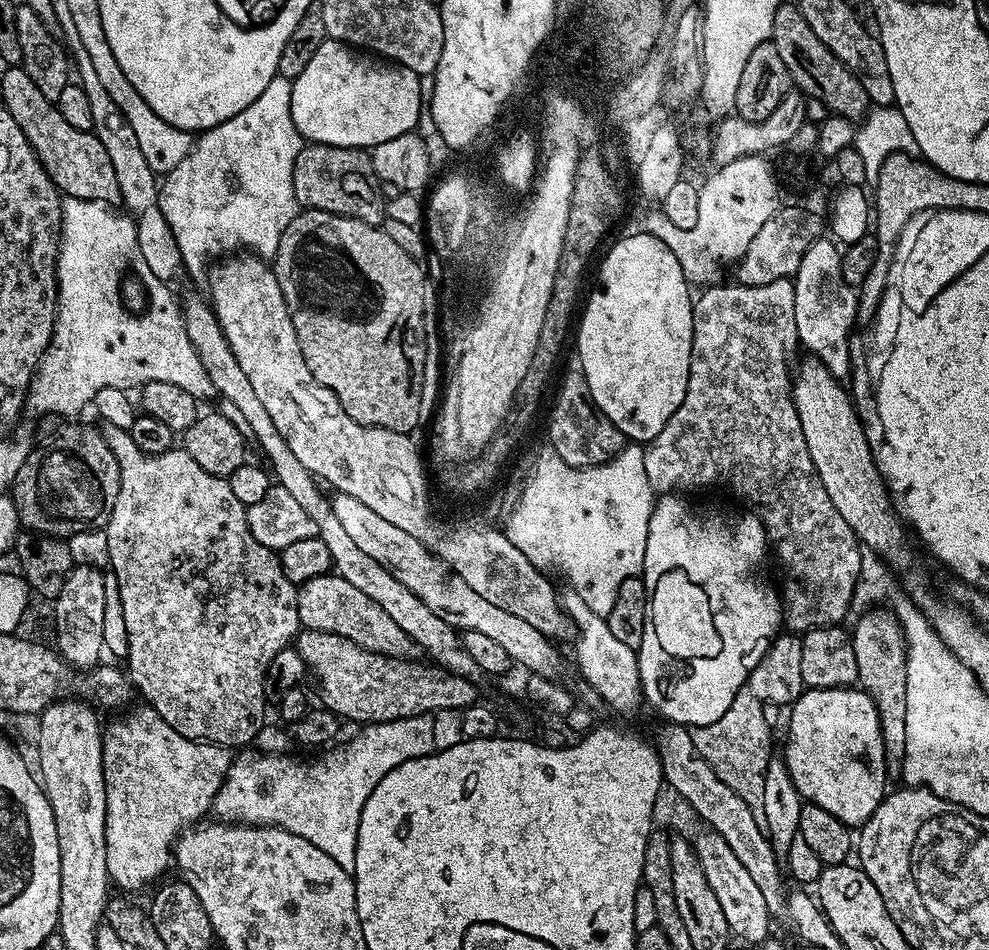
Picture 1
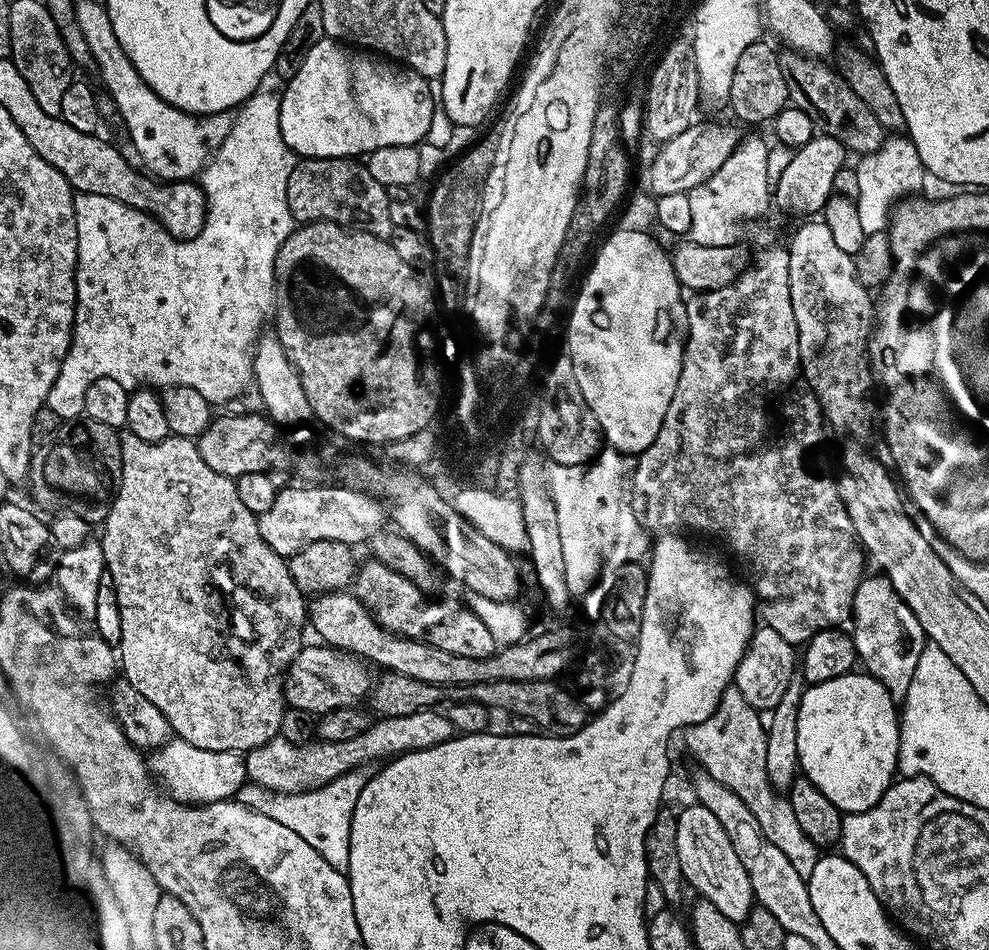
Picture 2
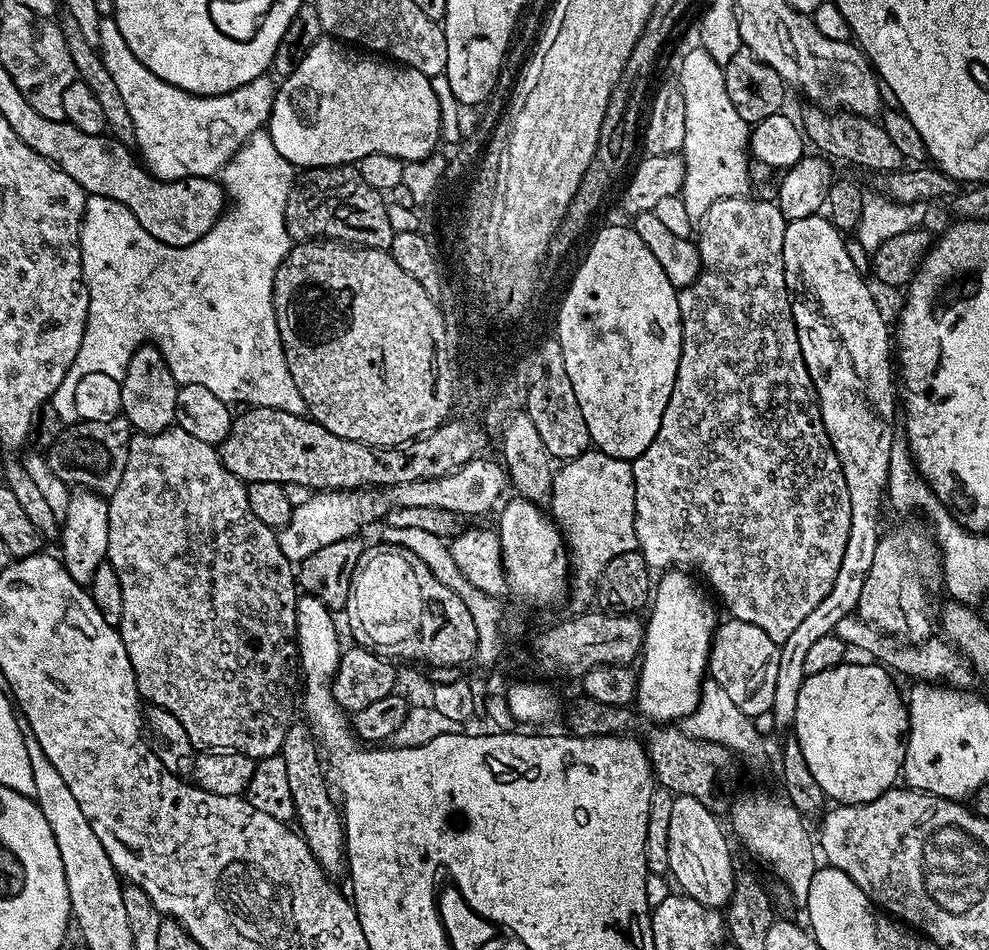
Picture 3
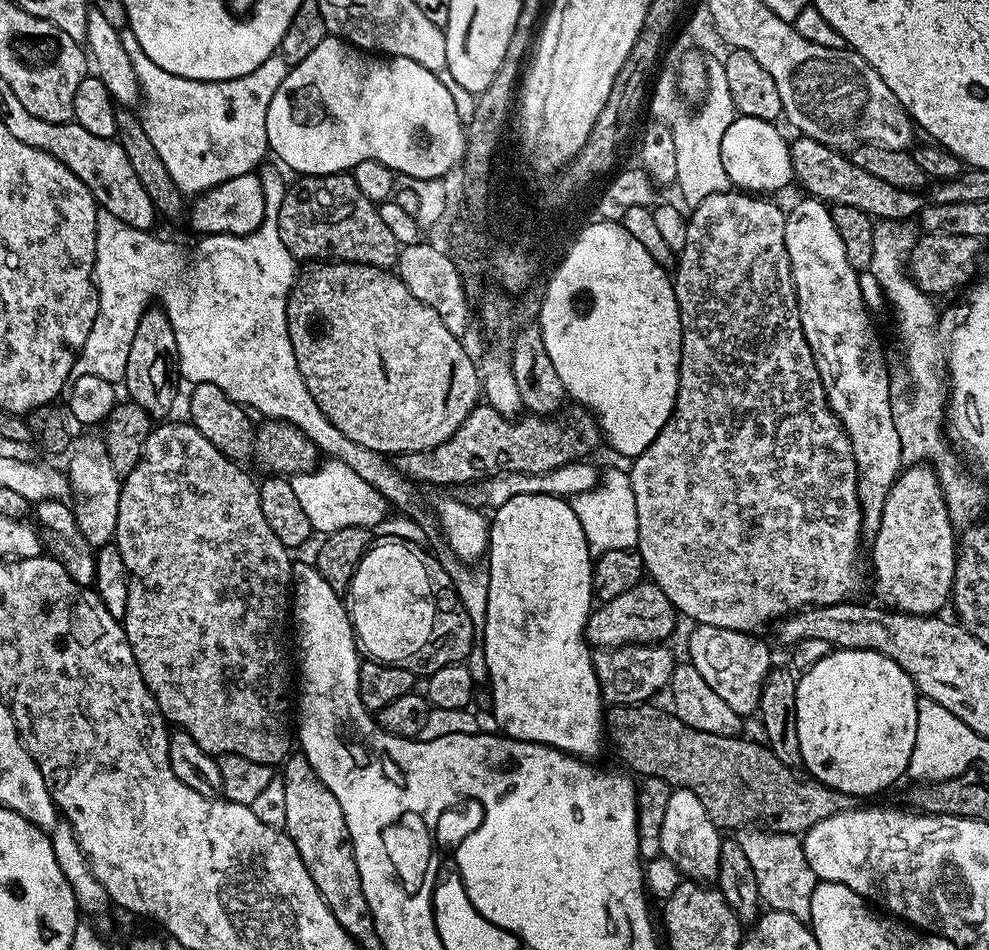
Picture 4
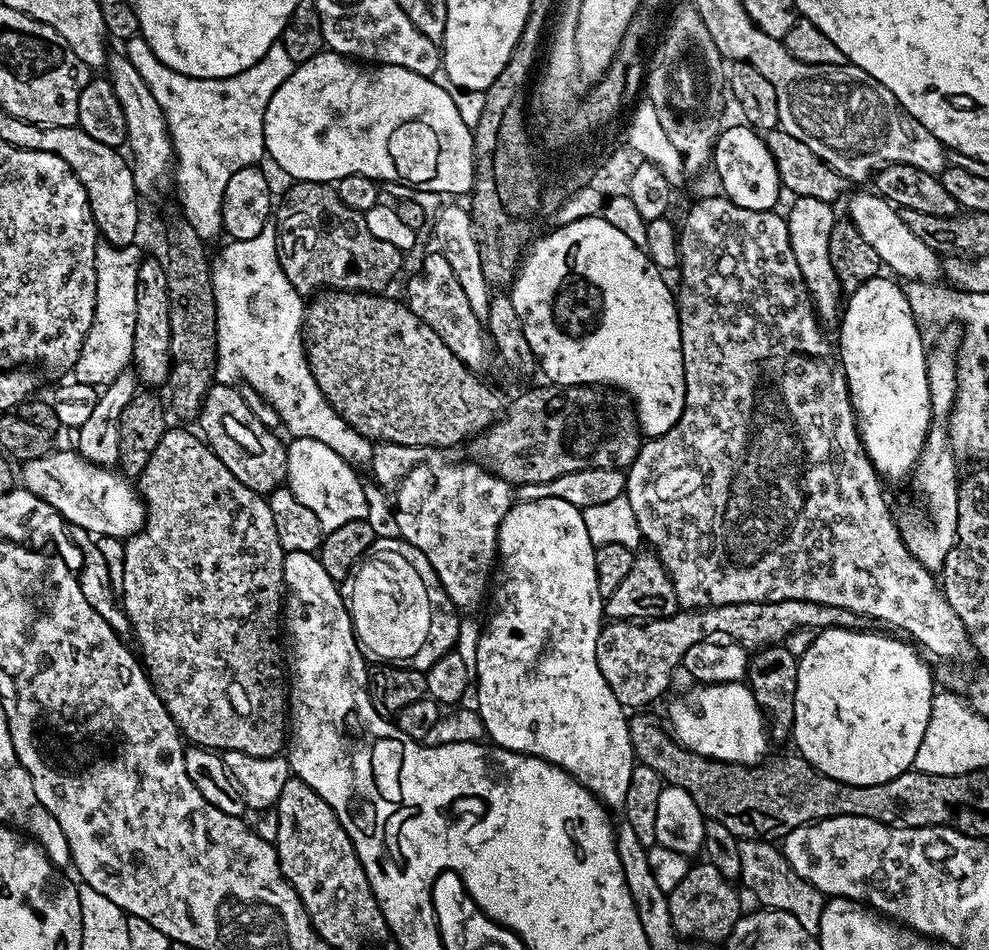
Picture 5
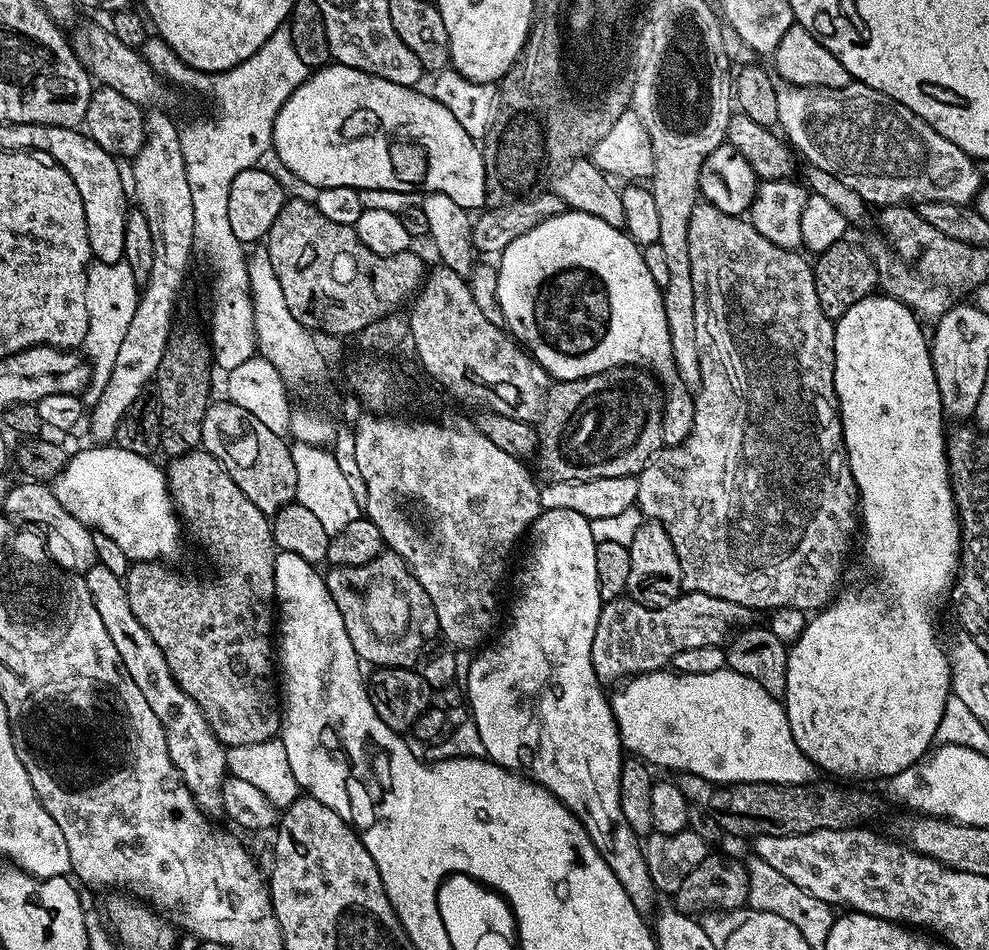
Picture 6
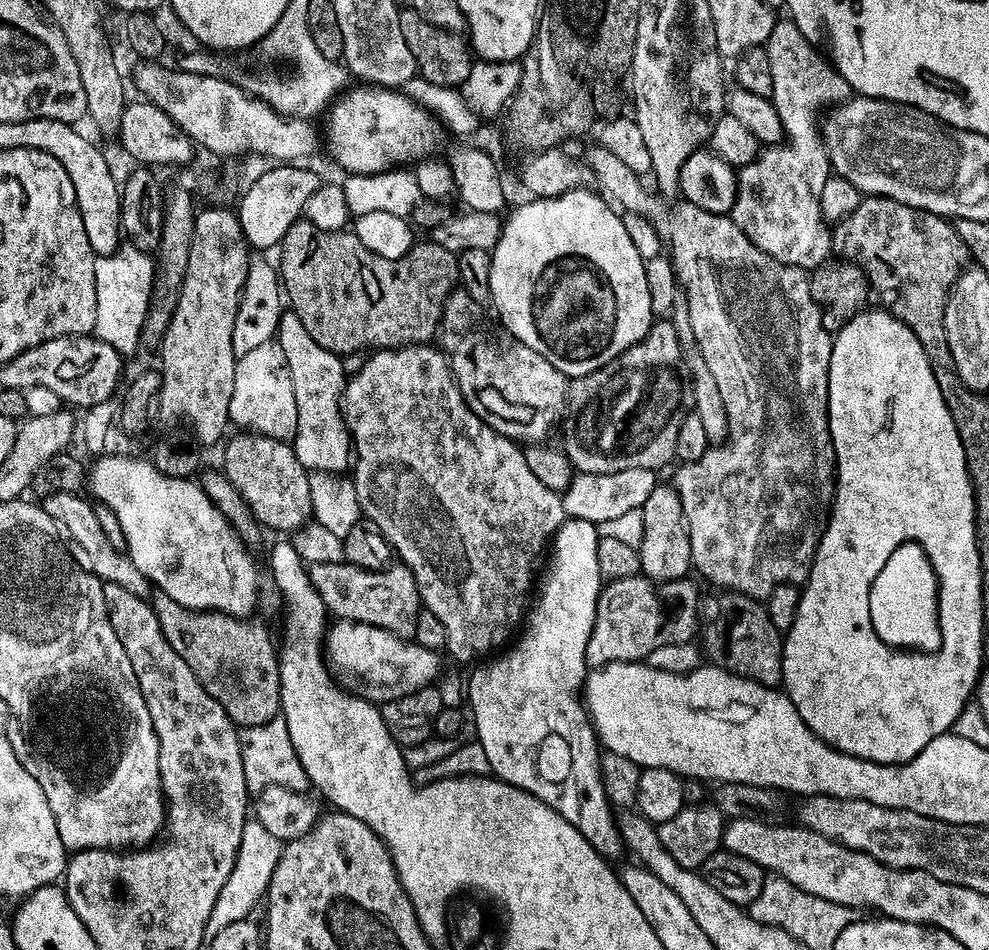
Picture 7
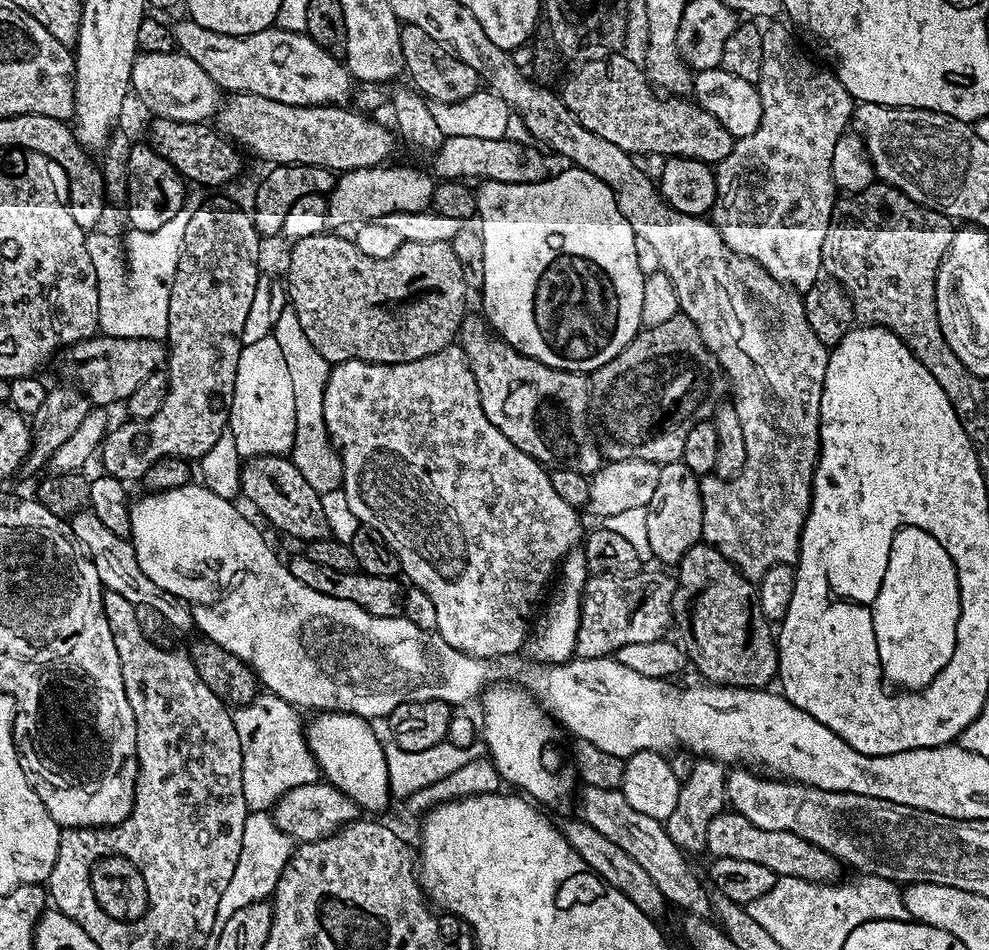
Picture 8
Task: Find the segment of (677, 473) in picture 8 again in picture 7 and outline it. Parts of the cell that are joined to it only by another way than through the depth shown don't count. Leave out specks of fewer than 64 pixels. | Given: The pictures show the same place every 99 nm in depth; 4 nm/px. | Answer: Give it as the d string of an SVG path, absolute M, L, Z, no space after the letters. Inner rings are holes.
M657 483L650 498L646 498L643 509L642 542L638 549L641 573L657 584L685 579L692 568L692 551L680 495L671 483Z

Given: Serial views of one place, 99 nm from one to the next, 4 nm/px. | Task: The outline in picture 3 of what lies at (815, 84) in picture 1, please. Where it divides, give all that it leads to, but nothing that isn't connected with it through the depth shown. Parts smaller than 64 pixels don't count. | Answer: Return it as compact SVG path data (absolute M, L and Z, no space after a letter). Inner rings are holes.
M815 106L809 109L808 117L802 121L803 135L811 143L813 140L825 157L833 161L845 160L846 163L857 164L860 168L869 168L870 171L876 172L875 174L901 171L905 163L904 156L898 154L894 142L890 142L890 134L886 134L883 123L866 116L829 114Z

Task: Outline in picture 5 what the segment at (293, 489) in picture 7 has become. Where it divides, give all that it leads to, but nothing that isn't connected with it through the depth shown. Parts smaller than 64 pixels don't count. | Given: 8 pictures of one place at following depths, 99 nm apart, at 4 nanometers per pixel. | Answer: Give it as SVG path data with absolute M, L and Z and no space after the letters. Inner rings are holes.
M213 383L204 395L204 405L198 417L199 431L209 448L218 454L220 461L252 492L267 494L285 483L287 450L275 431L258 420L247 405L243 391L231 384Z

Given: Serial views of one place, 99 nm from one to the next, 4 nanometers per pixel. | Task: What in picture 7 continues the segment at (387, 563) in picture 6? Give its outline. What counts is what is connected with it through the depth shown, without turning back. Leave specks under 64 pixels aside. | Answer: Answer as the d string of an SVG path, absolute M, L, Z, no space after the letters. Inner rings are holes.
M318 562L307 565L307 570L314 590L318 590L318 598L322 598L333 617L355 620L357 624L368 624L371 628L384 628L405 638L415 633L422 601L414 574L403 563L393 563L380 572L371 572L347 562Z

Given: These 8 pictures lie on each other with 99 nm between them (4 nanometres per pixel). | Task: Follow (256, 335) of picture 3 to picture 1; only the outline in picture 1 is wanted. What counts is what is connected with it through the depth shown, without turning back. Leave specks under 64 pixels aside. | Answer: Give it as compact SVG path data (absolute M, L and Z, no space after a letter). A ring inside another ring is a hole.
M277 74L270 86L266 86L266 90L262 90L242 114L234 114L234 118L226 118L226 122L199 133L185 158L163 177L158 189L159 208L164 218L170 221L187 271L189 268L192 272L203 273L213 258L240 249L251 250L261 258L275 257L278 242L298 211L294 194L294 162L306 143L290 114L291 97L292 81ZM64 196L60 201L60 234L58 237L58 247L56 249L56 321L54 322L54 330L52 337L48 343L48 348L44 352L44 357L40 359L40 364L36 367L36 374L32 378L26 393L26 408L30 413L37 412L38 415L44 416L47 412L53 412L56 416L64 416L60 418L72 418L75 412L80 412L85 407L91 405L92 399L98 394L98 390L102 390L106 386L114 386L125 390L136 390L141 386L154 382L174 382L174 386L182 386L182 390L186 390L186 394L190 394L197 402L204 402L207 396L215 397L217 395L214 386L210 382L210 377L206 370L203 369L202 362L195 352L194 346L191 345L190 338L187 337L186 326L184 325L184 313L181 305L172 297L172 292L167 283L152 282L146 288L146 307L142 314L130 314L128 309L124 307L120 298L120 286L125 279L124 271L128 268L128 263L133 259L137 259L136 246L136 222L127 211L117 210L113 205L108 204L105 200L87 200L86 198L74 198L73 196Z

